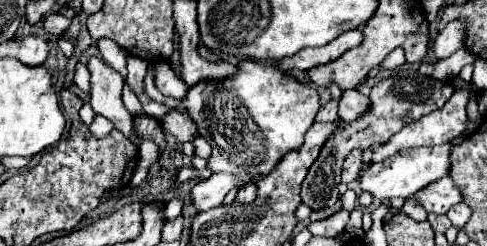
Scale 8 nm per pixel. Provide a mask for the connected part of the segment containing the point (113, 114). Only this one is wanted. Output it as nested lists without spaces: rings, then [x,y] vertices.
[[[89,59],[87,69],[91,71],[91,107],[97,115],[107,117],[115,129],[121,133],[129,135],[137,147],[141,145],[139,135],[133,131],[133,117],[123,101],[121,101],[121,89],[123,89],[123,77],[115,71],[109,69],[109,65],[101,63],[99,59]]]

